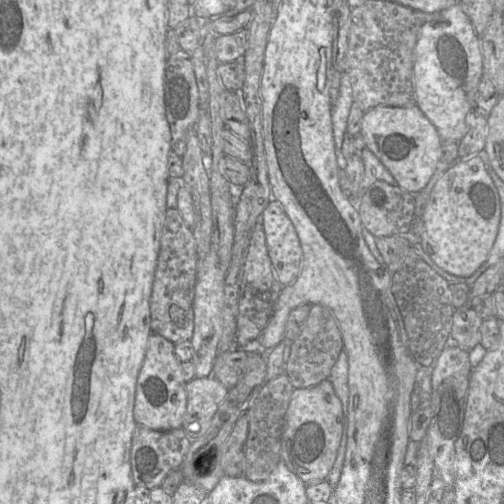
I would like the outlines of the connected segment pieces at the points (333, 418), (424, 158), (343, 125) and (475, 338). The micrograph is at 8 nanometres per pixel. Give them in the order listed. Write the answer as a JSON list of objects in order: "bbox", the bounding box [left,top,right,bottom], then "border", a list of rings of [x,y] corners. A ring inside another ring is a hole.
[{"bbox":[280,379,342,486],"border":[[[329,379],[314,387],[294,389],[284,420],[280,461],[306,486],[327,480],[337,456],[342,428],[342,404]]]},{"bbox":[361,104,442,194],"border":[[[416,104],[405,107],[377,106],[368,110],[362,118],[361,135],[368,149],[388,169],[398,186],[411,194],[417,194],[427,186],[442,157],[442,139],[435,126]]]},{"bbox":[331,73,354,169],"border":[[[343,73],[340,81],[339,96],[331,109],[335,153],[340,169],[346,169],[346,159],[342,153],[344,135],[347,131],[348,116],[354,103],[353,89],[348,74]]]},{"bbox":[451,305,483,349],"border":[[[469,305],[455,310],[451,337],[464,349],[473,349],[481,342],[480,327],[483,319]]]}]

